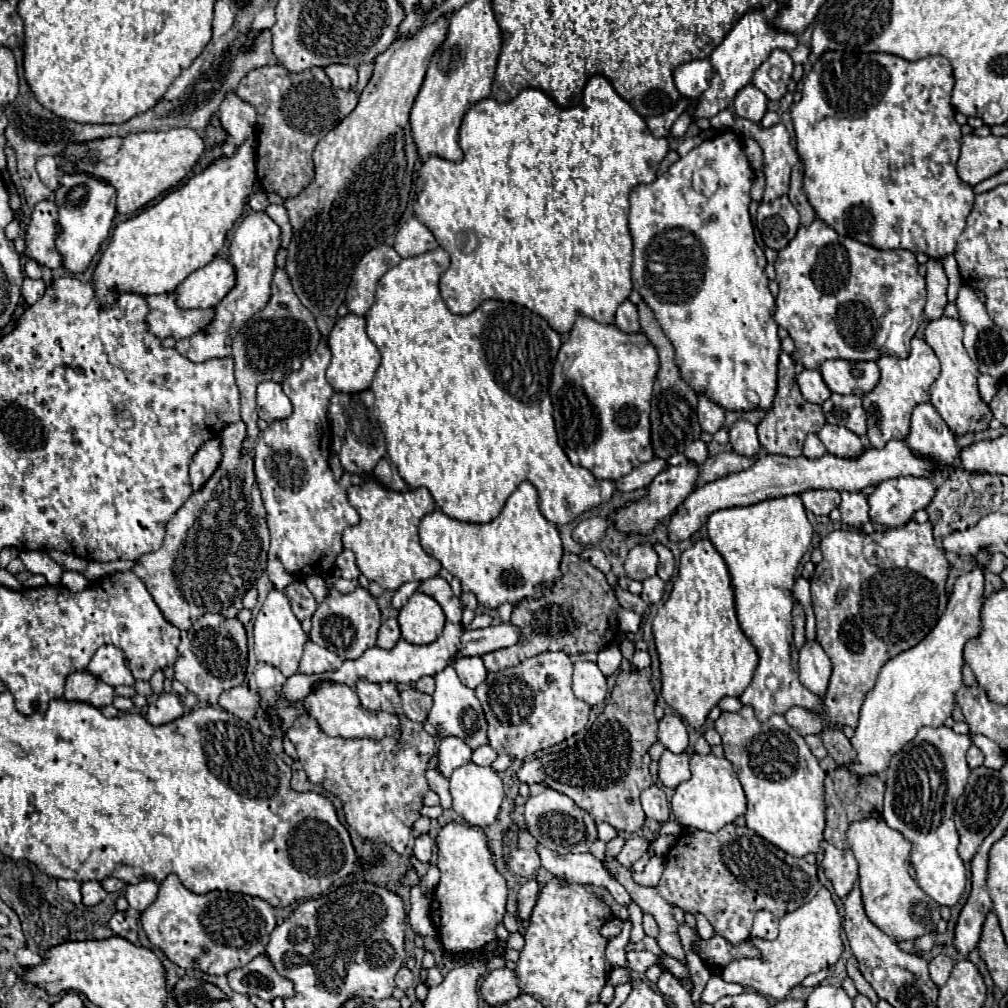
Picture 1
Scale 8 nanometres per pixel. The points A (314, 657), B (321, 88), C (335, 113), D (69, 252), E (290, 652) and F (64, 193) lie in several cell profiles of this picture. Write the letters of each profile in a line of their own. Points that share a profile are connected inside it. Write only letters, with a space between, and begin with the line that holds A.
A
B C
D F
E

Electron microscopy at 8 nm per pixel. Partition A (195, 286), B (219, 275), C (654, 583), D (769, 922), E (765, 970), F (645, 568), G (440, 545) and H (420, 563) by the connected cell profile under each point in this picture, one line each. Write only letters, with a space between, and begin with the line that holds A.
A B
C
D
E
F
G
H

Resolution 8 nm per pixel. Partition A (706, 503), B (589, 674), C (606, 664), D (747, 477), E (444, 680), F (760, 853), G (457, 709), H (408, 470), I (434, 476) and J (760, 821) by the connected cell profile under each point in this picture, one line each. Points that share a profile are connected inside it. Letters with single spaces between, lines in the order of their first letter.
A D
B
C
E G
F
H I
J

